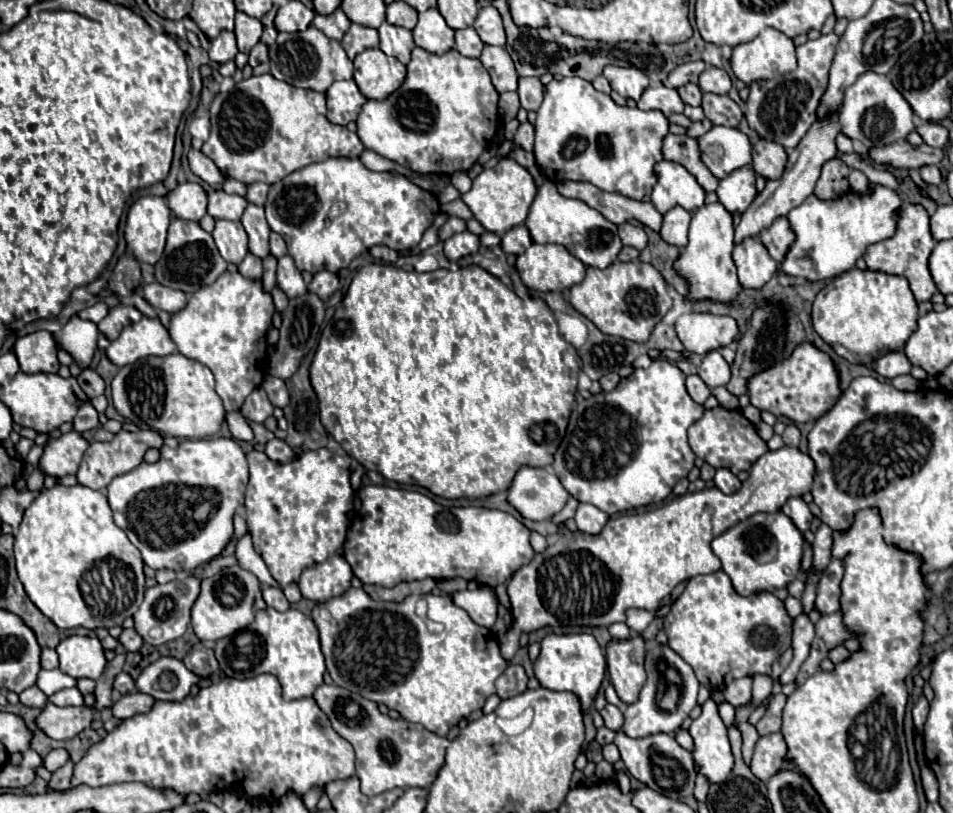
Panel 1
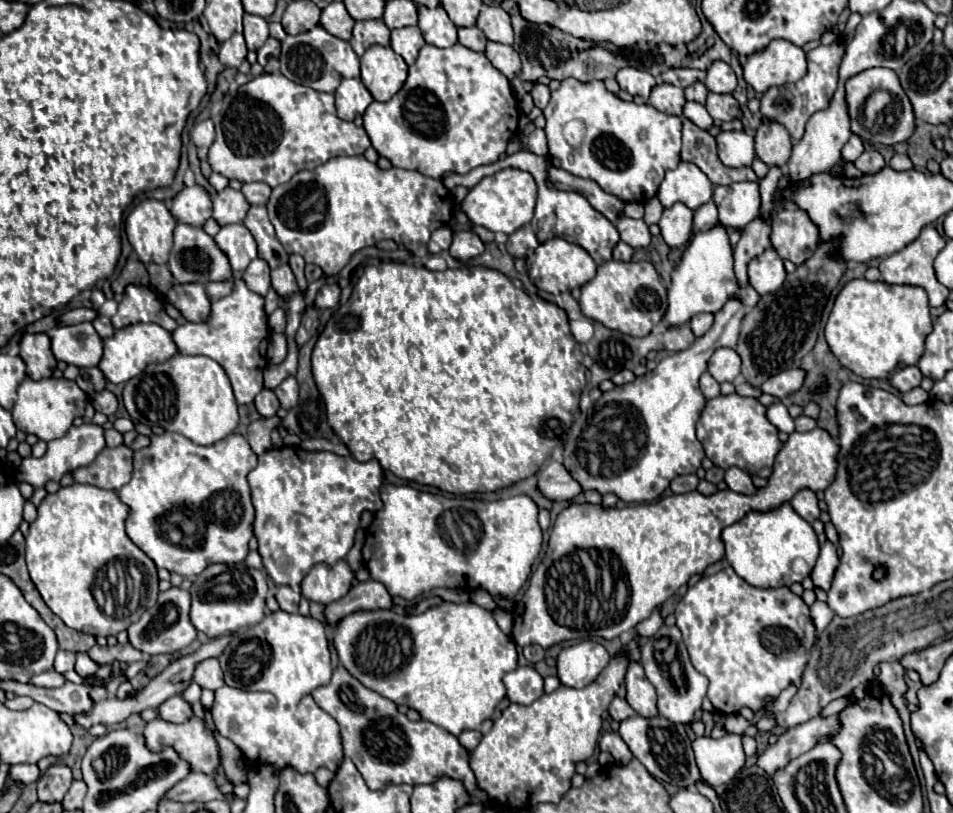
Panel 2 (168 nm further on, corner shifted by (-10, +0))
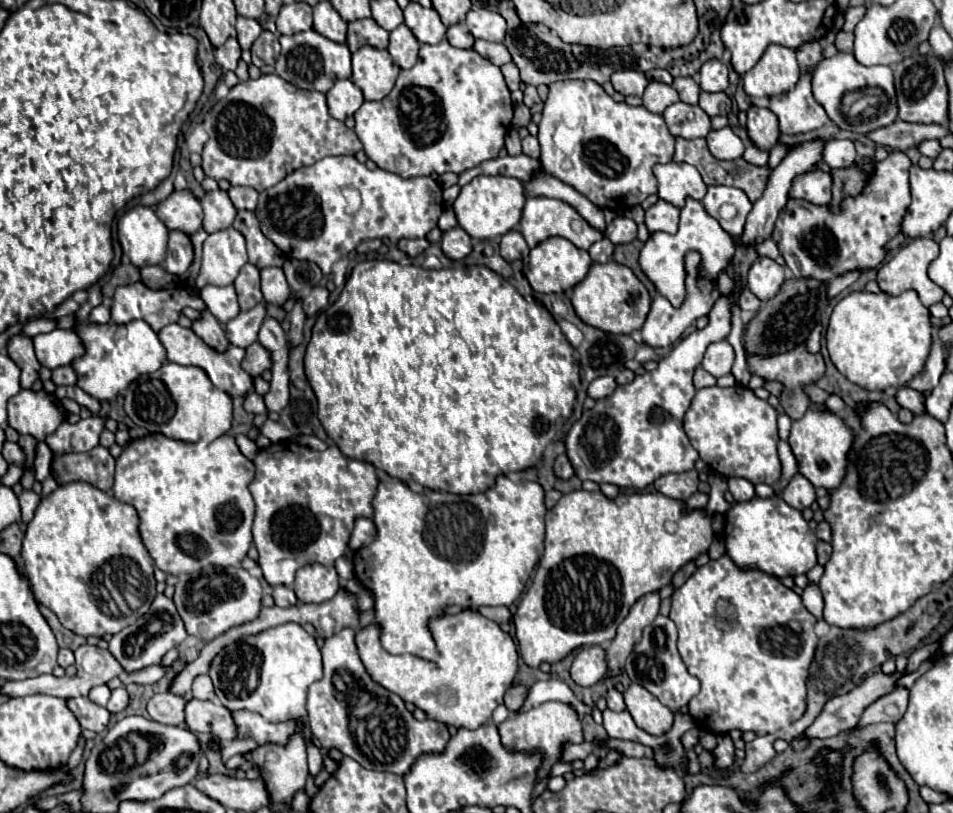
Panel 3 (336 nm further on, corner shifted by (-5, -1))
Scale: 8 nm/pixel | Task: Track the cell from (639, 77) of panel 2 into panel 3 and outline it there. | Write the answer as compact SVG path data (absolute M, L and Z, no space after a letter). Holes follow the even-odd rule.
M625 69L625 71L613 73L611 83L613 83L615 91L619 91L621 95L637 95L637 97L641 97L649 81L641 71Z

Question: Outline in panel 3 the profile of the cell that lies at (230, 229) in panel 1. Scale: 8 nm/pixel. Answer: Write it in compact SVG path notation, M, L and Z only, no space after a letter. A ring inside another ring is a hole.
M227 227L223 231L211 233L203 243L203 263L195 285L201 289L205 285L229 285L239 275L239 269L247 263L247 249L243 235Z

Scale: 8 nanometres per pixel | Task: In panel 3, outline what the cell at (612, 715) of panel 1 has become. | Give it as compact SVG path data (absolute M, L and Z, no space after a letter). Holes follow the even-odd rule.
M609 687L609 691L607 691L607 707L611 709L611 711L623 711L625 709L625 701L623 701L623 695L615 689L615 687Z

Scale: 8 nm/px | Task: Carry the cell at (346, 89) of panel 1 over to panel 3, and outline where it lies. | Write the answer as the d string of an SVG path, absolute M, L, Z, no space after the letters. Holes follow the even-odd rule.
M349 79L337 81L333 89L327 93L329 113L339 121L345 121L347 117L351 117L363 105L363 101L365 99L363 99L361 89Z

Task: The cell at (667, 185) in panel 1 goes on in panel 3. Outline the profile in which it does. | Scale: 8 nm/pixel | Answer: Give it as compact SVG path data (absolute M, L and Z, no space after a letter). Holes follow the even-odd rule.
M665 163L655 165L655 177L659 181L659 197L675 207L683 207L687 197L701 201L707 193L699 171L689 163Z

